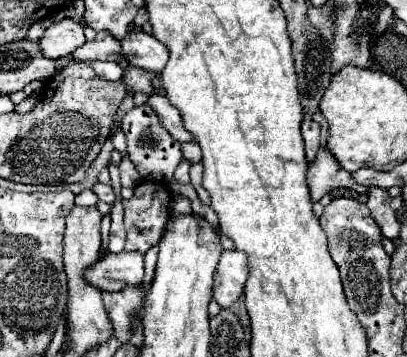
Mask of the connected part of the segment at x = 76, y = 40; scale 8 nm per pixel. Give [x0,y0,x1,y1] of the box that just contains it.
[39,18,85,60]

